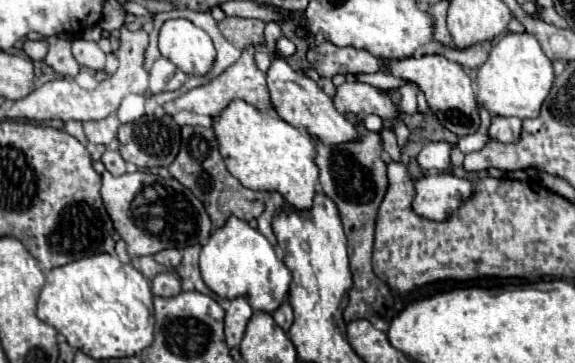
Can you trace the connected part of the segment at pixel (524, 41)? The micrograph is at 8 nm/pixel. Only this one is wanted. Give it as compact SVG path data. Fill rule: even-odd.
M508 32L492 48L488 60L478 70L478 100L492 116L536 118L542 102L554 84L552 60L542 52L540 42L528 32Z

